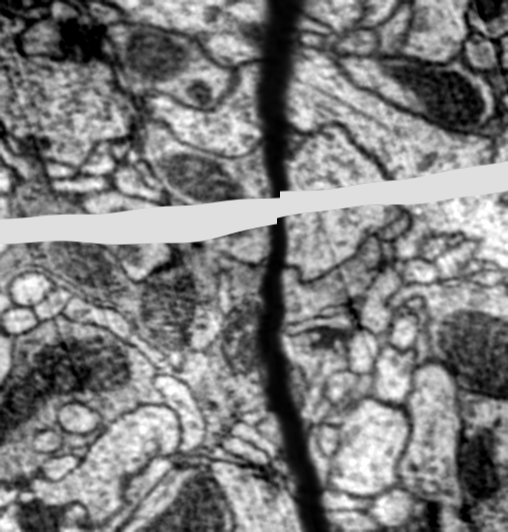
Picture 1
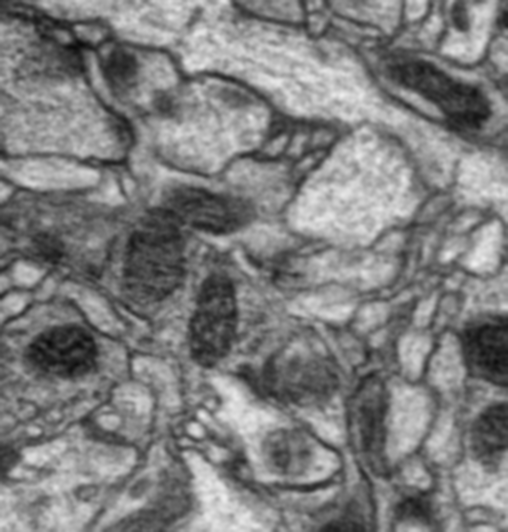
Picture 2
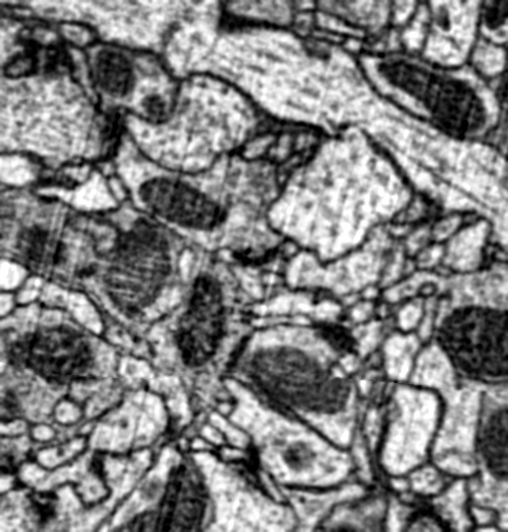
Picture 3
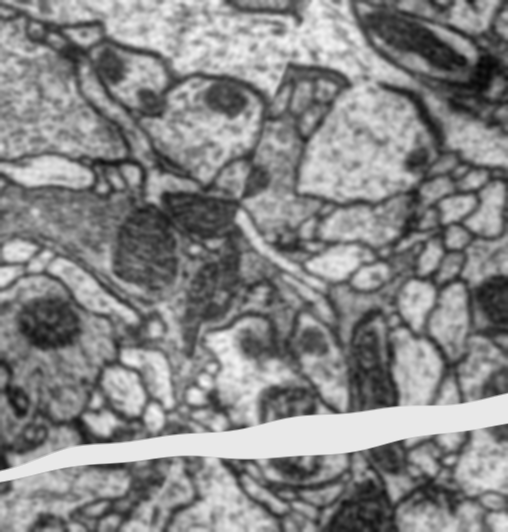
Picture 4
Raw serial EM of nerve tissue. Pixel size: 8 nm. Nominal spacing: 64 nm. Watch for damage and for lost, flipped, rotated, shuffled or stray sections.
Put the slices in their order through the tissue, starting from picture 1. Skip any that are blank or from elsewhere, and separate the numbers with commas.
1, 3, 2, 4

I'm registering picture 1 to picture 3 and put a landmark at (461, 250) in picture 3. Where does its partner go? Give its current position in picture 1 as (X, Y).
(456, 262)

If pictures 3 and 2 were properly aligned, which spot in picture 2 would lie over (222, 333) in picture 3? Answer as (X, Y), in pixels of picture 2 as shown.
(234, 335)

